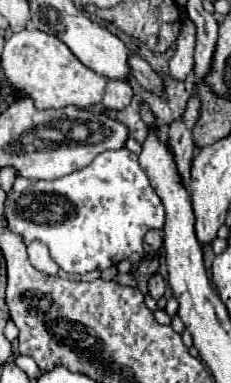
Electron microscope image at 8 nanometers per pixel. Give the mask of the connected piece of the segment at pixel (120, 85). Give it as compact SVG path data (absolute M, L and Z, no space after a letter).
M110 79L108 87L106 87L106 95L104 95L104 107L112 109L112 111L122 111L124 107L130 105L134 97L134 89L128 81L116 81Z

